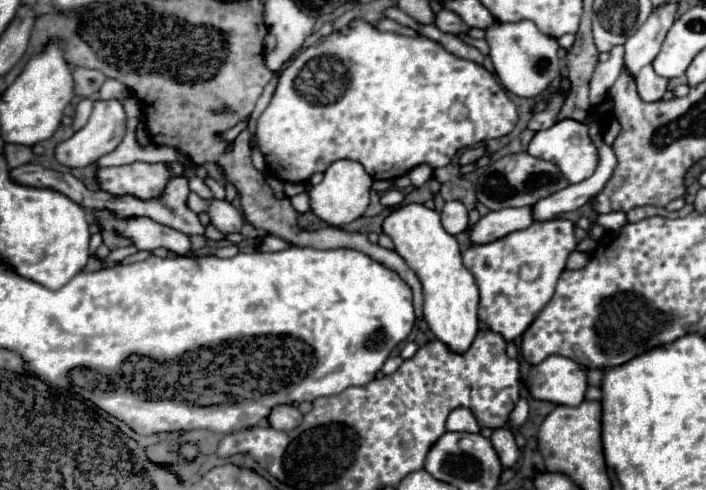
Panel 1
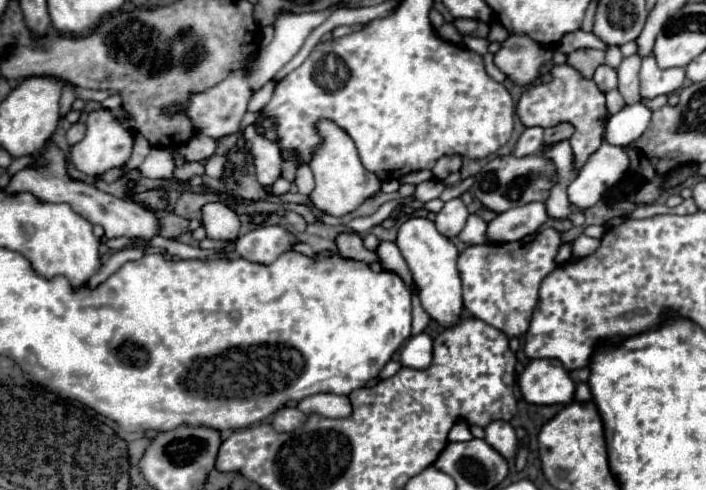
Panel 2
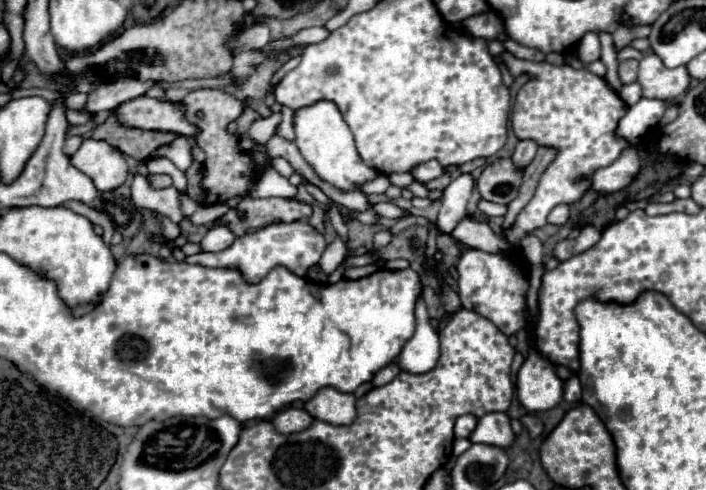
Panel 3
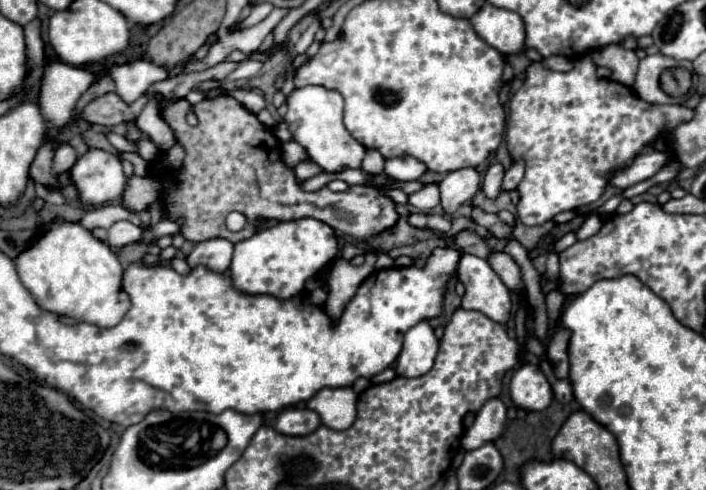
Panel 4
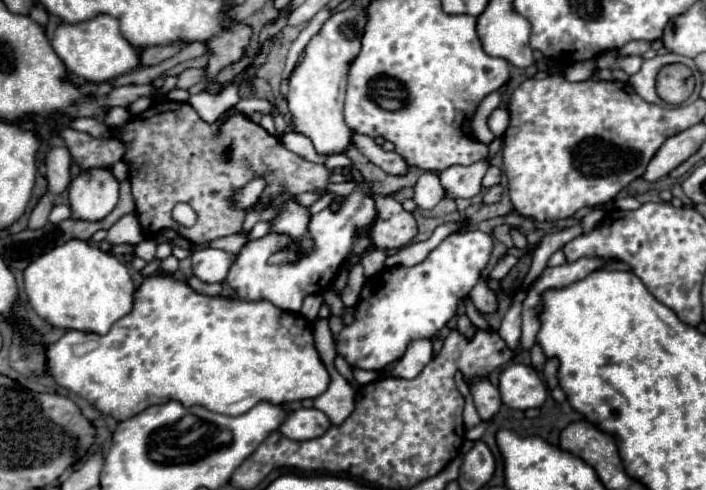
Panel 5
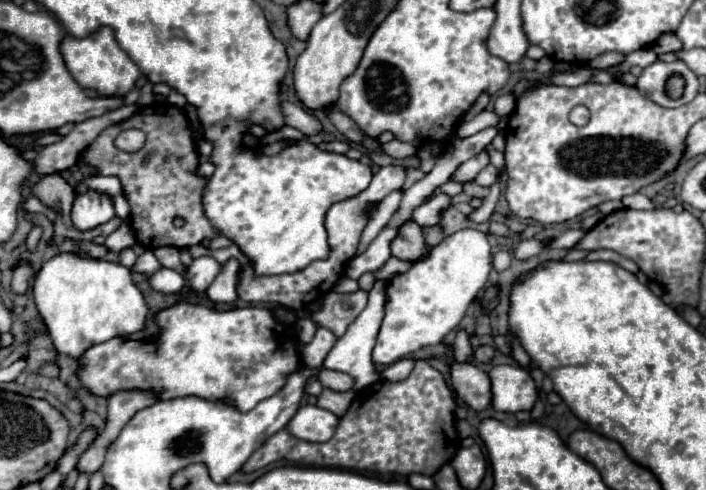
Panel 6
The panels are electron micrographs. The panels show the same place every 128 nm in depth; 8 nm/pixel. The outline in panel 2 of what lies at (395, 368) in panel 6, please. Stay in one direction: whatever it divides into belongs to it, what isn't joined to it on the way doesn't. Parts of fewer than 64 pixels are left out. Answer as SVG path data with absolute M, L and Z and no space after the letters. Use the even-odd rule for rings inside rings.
M380 242L376 254L378 254L380 266L384 270L396 272L404 280L404 284L410 288L410 292L418 294L418 286L416 286L416 282L414 282L414 278L412 278L412 274L408 270L408 266L406 266L406 260L402 258L402 254L400 254L400 250L398 250L398 246L394 242ZM422 332L412 336L400 350L400 364L414 370L424 370L432 362L432 338Z

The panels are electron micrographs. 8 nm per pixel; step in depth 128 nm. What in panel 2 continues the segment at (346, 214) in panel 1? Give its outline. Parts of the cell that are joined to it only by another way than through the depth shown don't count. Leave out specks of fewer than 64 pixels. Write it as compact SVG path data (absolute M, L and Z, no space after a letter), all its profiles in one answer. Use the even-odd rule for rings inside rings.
M324 118L316 124L316 132L320 136L320 142L314 148L312 158L308 162L308 166L314 172L314 180L316 180L316 188L310 194L310 198L320 212L344 216L344 214L356 210L374 192L378 192L382 182L362 166L350 134L346 130L342 130L336 122Z

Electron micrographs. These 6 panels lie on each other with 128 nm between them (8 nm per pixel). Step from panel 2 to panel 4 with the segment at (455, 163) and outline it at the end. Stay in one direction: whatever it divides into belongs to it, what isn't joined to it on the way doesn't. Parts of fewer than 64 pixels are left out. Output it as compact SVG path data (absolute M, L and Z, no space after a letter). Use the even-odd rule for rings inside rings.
M412 156L390 158L384 162L384 174L394 180L418 180L426 172L424 164Z

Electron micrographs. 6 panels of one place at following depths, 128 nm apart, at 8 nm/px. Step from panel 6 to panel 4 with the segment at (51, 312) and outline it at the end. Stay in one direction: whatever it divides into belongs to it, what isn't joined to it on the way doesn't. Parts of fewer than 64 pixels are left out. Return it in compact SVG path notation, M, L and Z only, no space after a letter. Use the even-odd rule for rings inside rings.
M54 222L48 232L36 238L34 244L14 260L14 264L22 284L42 310L100 328L112 328L130 308L130 298L122 288L124 268L118 256L78 222Z

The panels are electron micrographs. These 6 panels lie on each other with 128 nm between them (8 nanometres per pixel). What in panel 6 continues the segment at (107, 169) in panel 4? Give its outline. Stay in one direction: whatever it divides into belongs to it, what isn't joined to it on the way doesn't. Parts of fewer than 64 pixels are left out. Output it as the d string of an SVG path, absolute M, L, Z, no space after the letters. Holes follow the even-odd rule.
M88 190L86 194L76 196L72 206L72 224L80 232L106 224L110 218L114 218L114 206L108 196L98 194L94 190Z

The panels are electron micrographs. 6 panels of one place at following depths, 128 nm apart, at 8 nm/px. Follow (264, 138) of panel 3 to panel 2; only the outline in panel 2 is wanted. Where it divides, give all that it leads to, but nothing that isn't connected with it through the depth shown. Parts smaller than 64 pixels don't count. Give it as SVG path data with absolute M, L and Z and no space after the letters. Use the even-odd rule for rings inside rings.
M214 154L208 159L208 163L205 166L205 174L210 177L221 177L225 164L225 156Z

